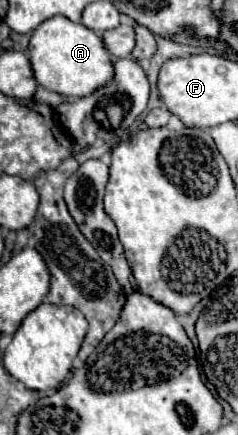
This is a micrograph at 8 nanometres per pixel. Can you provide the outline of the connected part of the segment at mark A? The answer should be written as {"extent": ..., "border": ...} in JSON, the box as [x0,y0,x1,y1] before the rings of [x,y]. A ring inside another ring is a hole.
{"extent":[29,17,113,97],"border":[[[51,17],[43,21],[31,35],[29,49],[35,79],[41,87],[61,93],[65,97],[87,97],[99,87],[113,81],[113,59],[103,45],[99,33],[81,23],[73,23],[67,17]]]}

